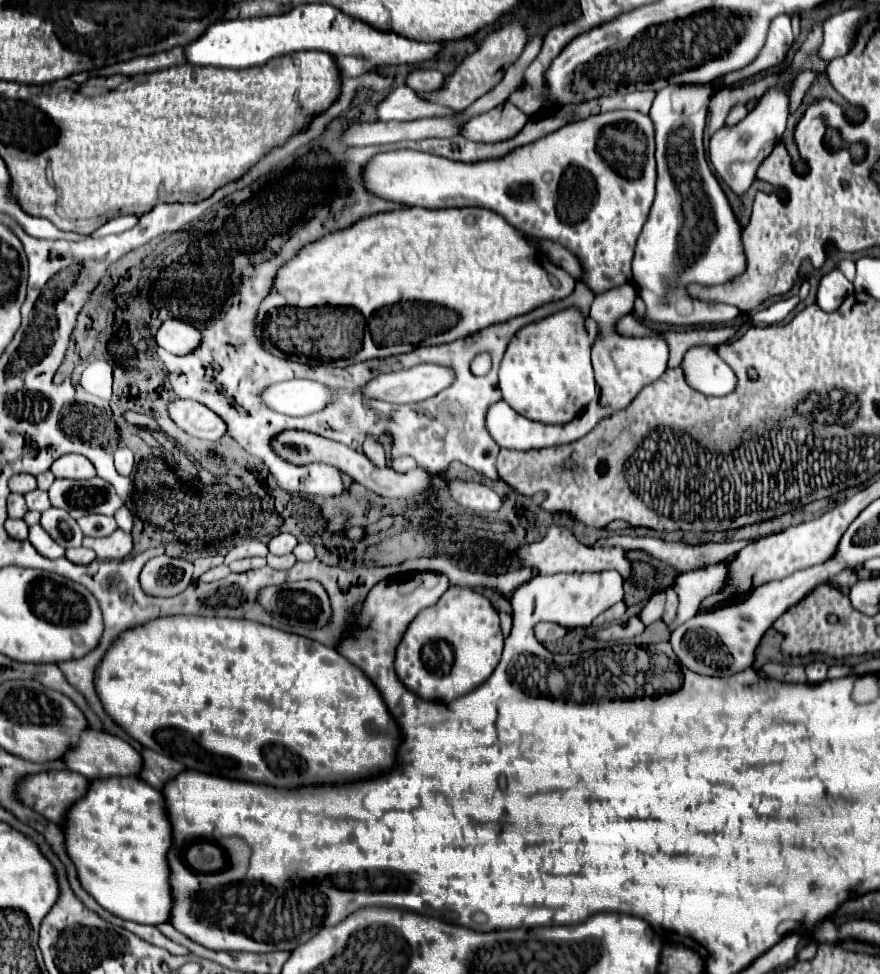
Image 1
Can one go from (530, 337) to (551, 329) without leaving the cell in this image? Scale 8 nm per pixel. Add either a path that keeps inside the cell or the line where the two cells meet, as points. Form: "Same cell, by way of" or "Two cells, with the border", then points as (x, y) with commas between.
Same cell, by way of (539, 330)

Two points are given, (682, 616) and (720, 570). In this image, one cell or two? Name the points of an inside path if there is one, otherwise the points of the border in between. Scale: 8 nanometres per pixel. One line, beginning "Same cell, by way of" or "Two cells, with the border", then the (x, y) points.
Same cell, by way of (695, 590)

